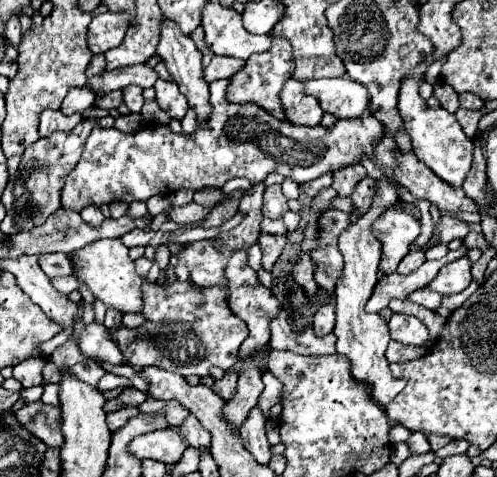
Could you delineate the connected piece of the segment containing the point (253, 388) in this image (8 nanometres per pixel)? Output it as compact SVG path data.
M251 356L243 362L243 372L239 374L235 396L229 402L225 402L221 410L221 416L231 424L231 430L235 434L239 434L239 428L243 426L245 418L257 404L261 392L263 392L263 382L261 382L259 358Z

